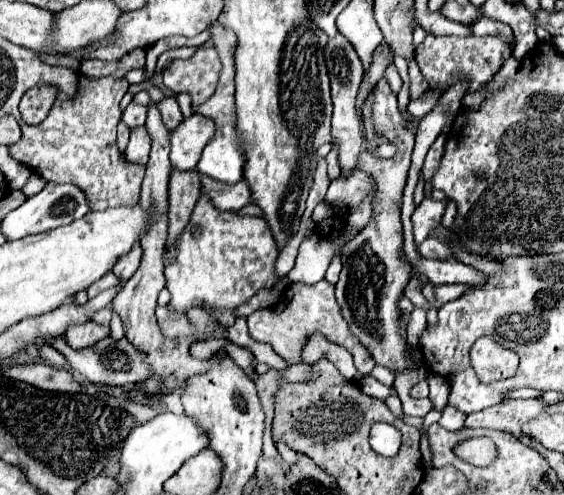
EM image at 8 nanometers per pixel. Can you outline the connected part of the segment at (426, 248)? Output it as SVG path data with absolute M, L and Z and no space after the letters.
M428 237L428 239L420 245L420 253L422 253L422 257L426 257L426 259L450 259L450 257L452 257L450 247L444 245L444 243L440 243L440 241L434 239L434 237Z

